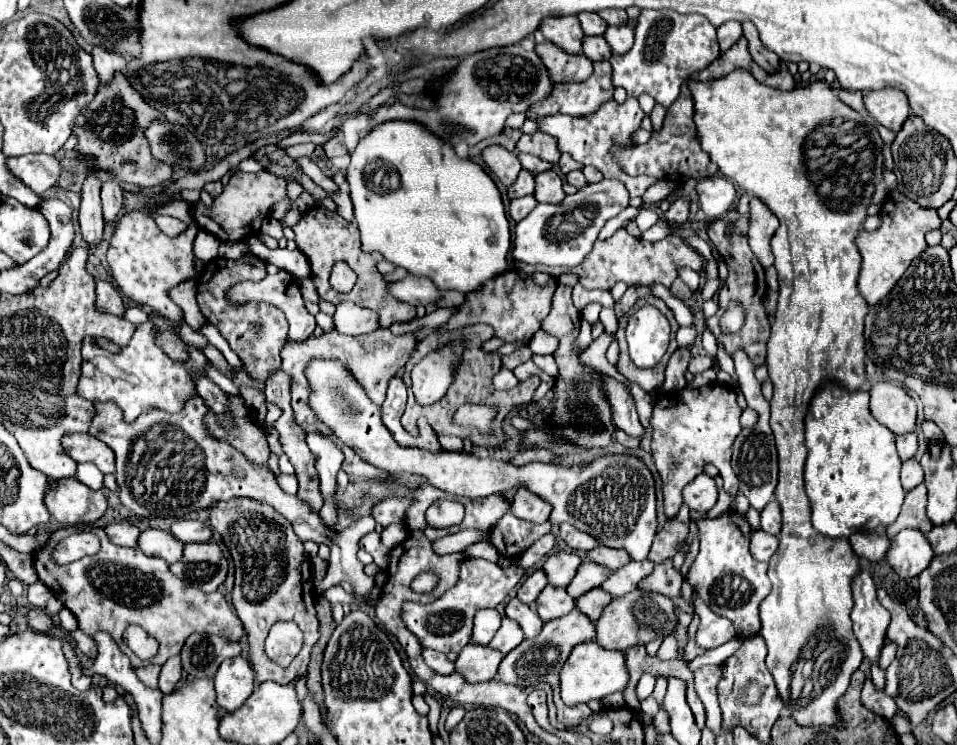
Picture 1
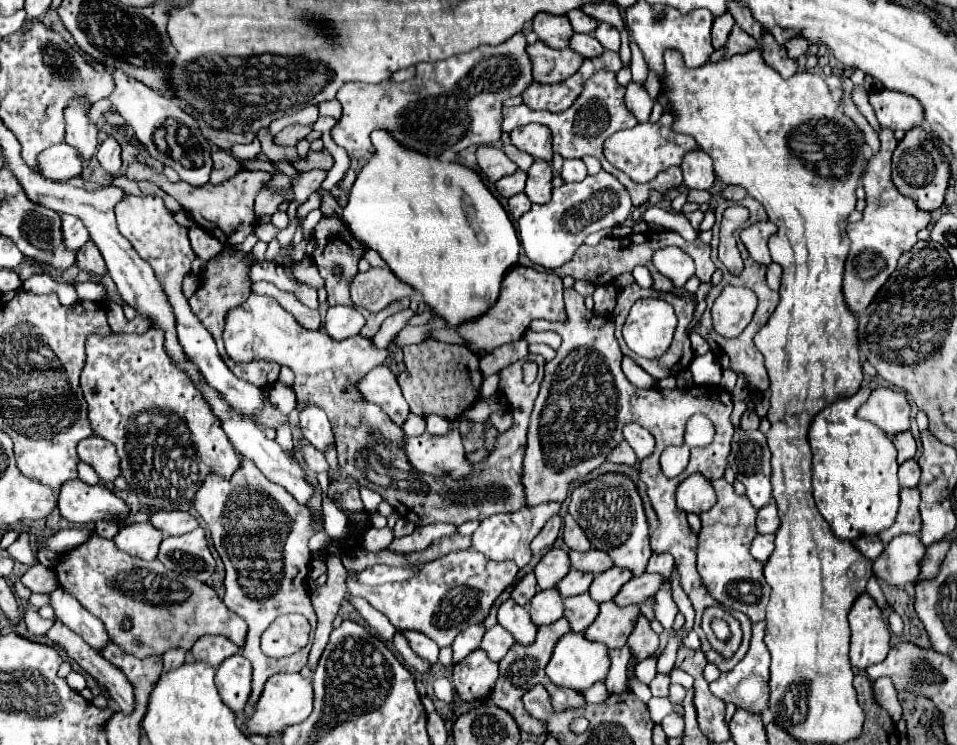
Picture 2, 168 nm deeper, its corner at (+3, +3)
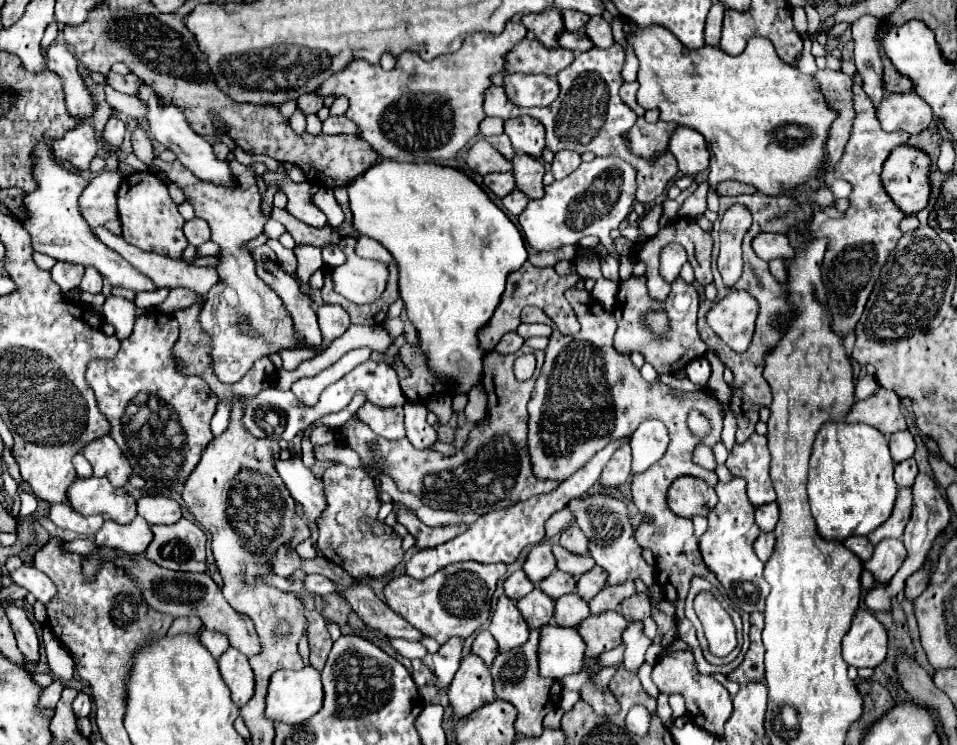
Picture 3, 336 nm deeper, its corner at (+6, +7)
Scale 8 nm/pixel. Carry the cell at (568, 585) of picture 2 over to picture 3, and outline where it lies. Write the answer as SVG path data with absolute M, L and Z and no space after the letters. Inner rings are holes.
M554 571L550 577L546 577L540 585L538 585L546 595L550 595L552 599L558 599L562 595L568 595L576 589L576 579L564 571Z

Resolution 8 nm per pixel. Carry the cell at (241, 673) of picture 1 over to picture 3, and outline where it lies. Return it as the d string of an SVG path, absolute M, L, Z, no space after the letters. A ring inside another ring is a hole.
M230 647L220 659L218 659L218 669L232 693L232 701L238 707L244 707L252 693L254 693L254 673L248 663L248 657Z

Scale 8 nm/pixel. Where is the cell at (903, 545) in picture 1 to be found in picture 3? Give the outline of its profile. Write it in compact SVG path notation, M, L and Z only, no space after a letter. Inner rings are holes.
M884 539L876 545L872 559L864 563L864 569L874 575L878 583L888 583L906 559L906 549L900 539Z

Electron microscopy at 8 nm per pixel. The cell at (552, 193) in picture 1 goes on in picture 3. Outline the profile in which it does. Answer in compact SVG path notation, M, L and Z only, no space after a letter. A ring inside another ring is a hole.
M516 153L512 163L514 163L512 171L516 177L516 187L522 193L526 193L530 199L544 197L544 185L542 185L542 177L546 171L544 163L540 159L534 159L524 153Z

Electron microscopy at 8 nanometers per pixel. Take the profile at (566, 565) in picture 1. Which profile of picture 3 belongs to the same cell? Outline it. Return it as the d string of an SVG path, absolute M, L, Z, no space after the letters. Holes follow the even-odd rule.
M548 543L536 545L528 553L528 559L524 563L524 573L528 575L528 579L532 579L534 585L538 585L542 579L552 575L554 571L556 571L556 559L552 555L550 545Z

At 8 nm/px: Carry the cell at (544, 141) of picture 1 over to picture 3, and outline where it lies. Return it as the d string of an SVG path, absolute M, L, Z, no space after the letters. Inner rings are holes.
M528 115L508 119L504 123L504 133L510 137L512 147L518 153L532 155L536 159L542 157L544 151L544 125Z

